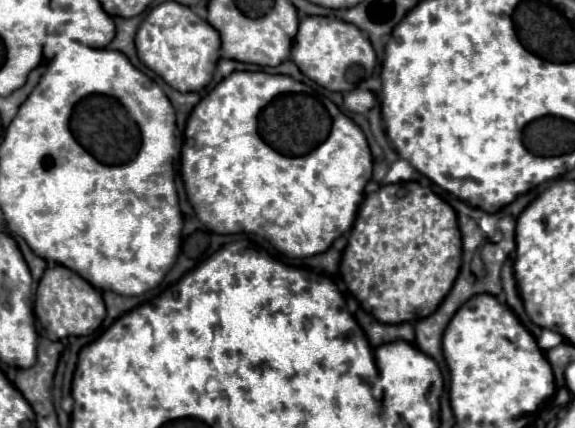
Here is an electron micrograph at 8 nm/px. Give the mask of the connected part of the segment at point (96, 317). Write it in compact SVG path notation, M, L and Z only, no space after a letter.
M55 263L45 269L39 281L35 297L35 315L47 331L47 337L57 341L69 335L91 335L95 329L99 329L105 319L105 303L101 293L91 283L87 283L75 271Z

